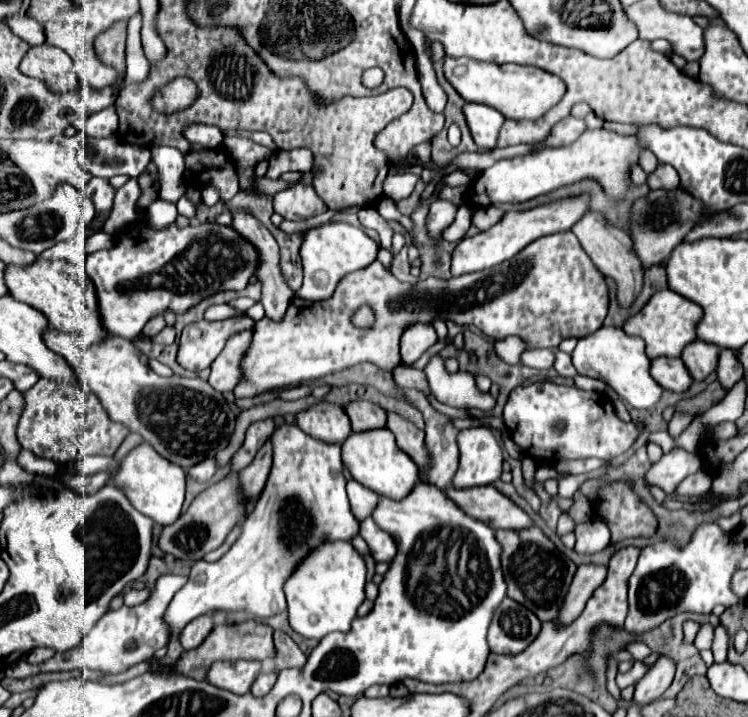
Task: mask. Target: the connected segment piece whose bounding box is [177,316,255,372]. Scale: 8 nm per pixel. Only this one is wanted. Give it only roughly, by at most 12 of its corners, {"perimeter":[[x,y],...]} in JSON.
{"perimeter":[[249,316],[185,326],[177,362],[205,370],[223,350],[227,336],[251,330]]}

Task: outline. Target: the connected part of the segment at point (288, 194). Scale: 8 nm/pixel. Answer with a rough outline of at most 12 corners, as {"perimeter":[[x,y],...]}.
{"perimeter":[[313,186],[275,194],[279,216],[293,222],[327,212]]}

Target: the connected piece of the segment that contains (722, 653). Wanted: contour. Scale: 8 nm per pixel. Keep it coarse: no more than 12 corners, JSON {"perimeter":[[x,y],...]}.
{"perimeter":[[723,624],[714,631],[713,656],[717,663],[727,660],[729,634]]}

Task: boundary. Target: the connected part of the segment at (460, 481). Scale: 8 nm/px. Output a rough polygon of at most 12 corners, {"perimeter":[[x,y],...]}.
{"perimeter":[[485,426],[457,434],[451,484],[471,488],[501,476],[503,454]]}

